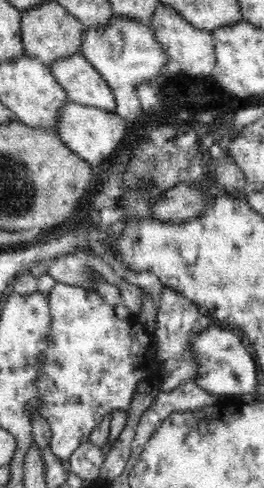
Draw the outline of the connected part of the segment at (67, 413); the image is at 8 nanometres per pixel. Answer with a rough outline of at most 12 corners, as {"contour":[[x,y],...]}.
{"contour":[[56,282],[39,413],[63,461],[157,382],[157,341]]}

